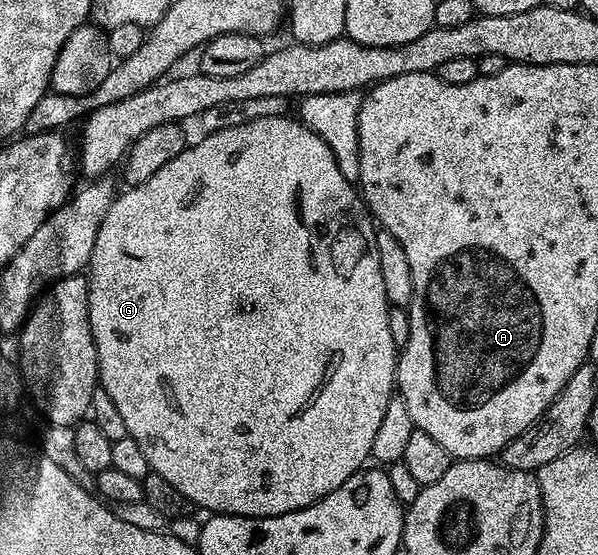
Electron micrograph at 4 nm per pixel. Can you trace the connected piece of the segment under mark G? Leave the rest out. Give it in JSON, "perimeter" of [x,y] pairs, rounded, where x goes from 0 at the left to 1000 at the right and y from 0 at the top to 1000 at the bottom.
{"perimeter":[[[453,209],[440,216],[420,216],[413,223],[400,223],[393,231],[373,231],[358,241],[343,241],[329,258],[311,261],[293,288],[279,288],[259,317],[239,324],[239,332],[216,335],[204,341],[189,359],[186,375],[179,375],[179,389],[172,389],[172,404],[162,407],[159,447],[152,454],[152,468],[145,481],[149,505],[149,575],[152,577],[152,605],[159,613],[162,636],[162,679],[167,701],[186,714],[199,750],[206,750],[206,764],[212,764],[216,789],[232,800],[239,822],[246,822],[246,836],[254,852],[273,858],[291,879],[299,879],[306,894],[324,914],[338,912],[343,923],[368,923],[373,926],[405,926],[415,933],[445,933],[467,930],[480,923],[493,923],[500,915],[513,915],[532,905],[540,894],[565,883],[589,854],[595,854],[619,831],[627,784],[634,764],[640,757],[647,728],[661,714],[661,690],[664,686],[664,649],[667,625],[654,613],[654,596],[649,591],[647,526],[640,519],[640,495],[634,485],[634,447],[630,445],[632,409],[627,395],[610,369],[599,337],[567,310],[567,295],[554,274],[554,267],[535,245],[513,231],[508,220],[490,209]]]}

